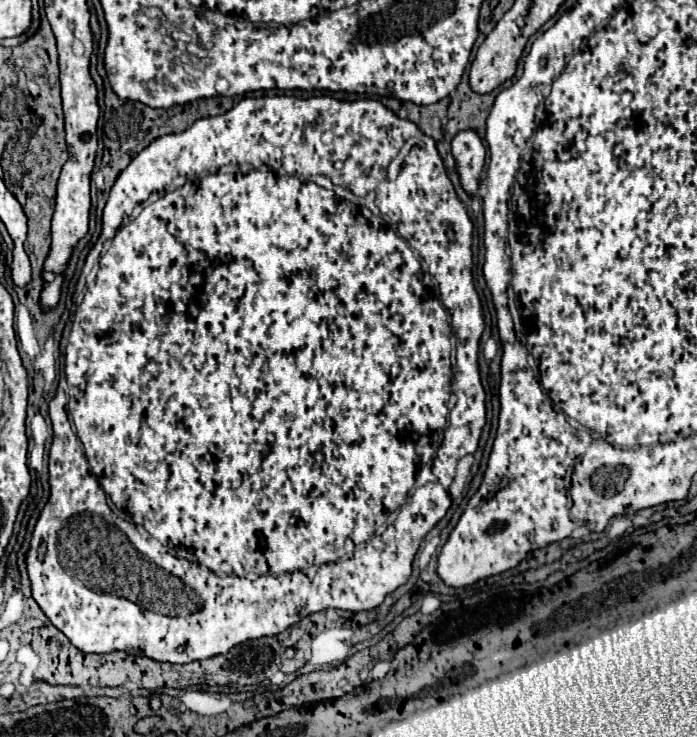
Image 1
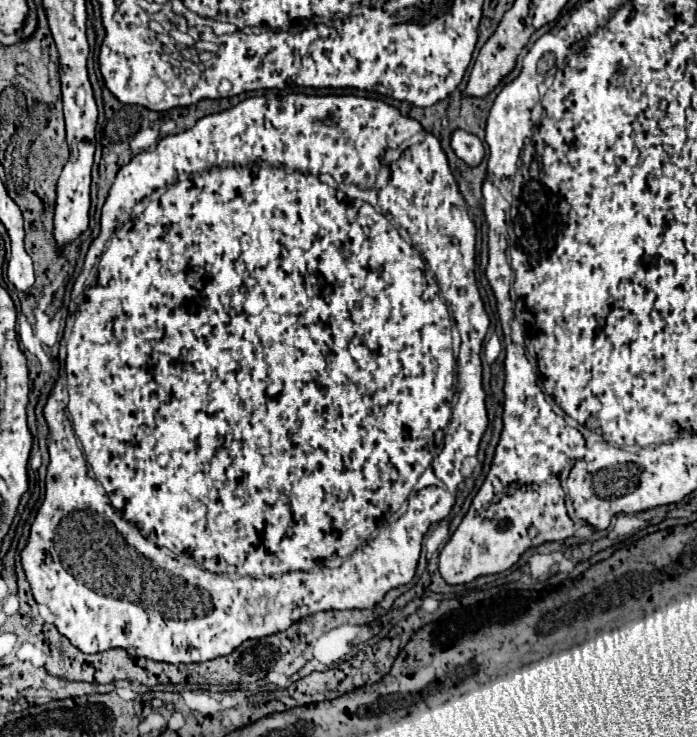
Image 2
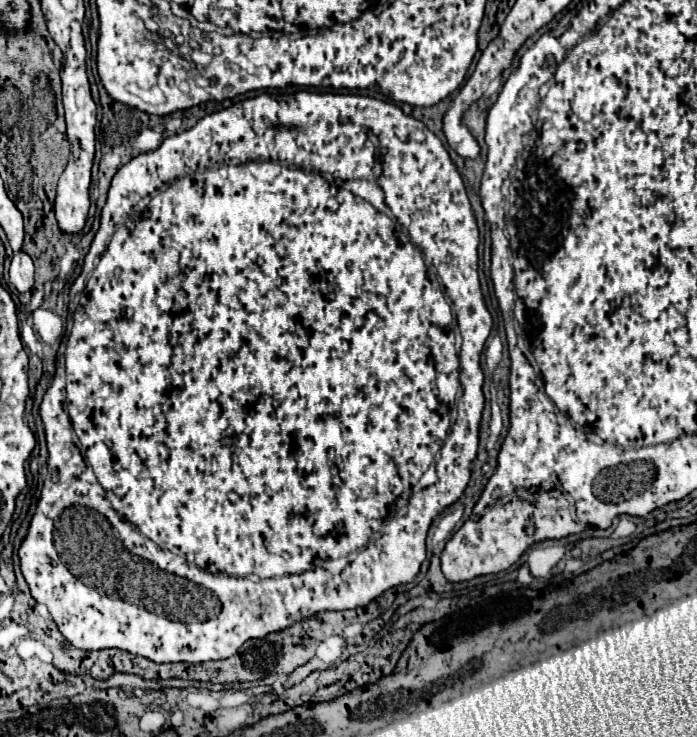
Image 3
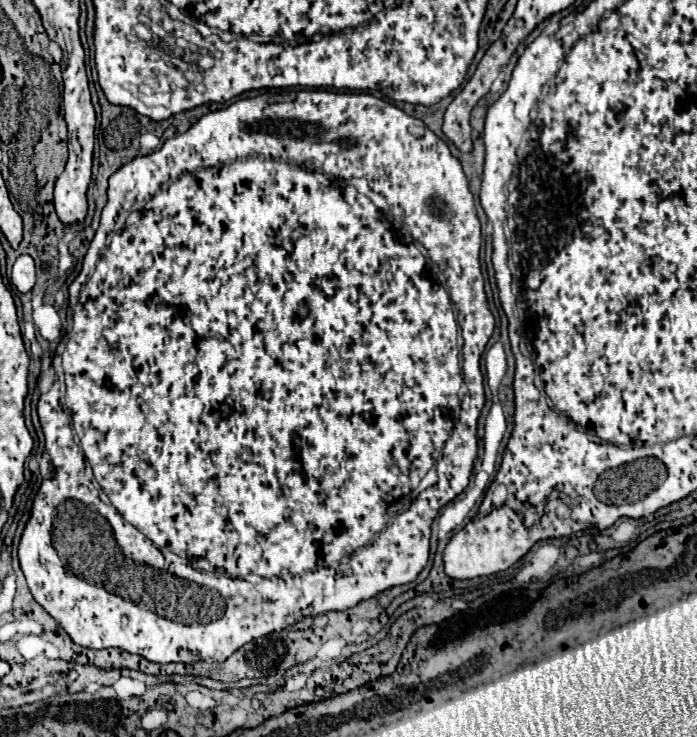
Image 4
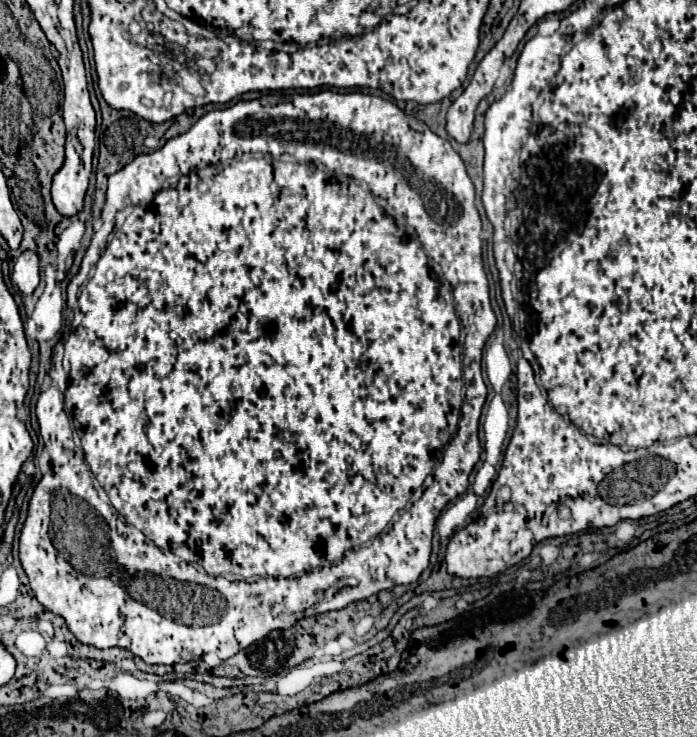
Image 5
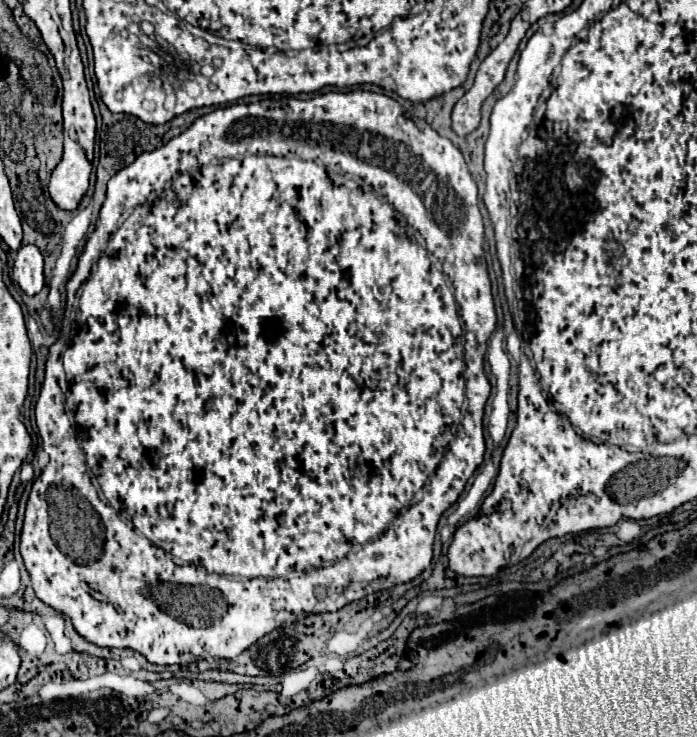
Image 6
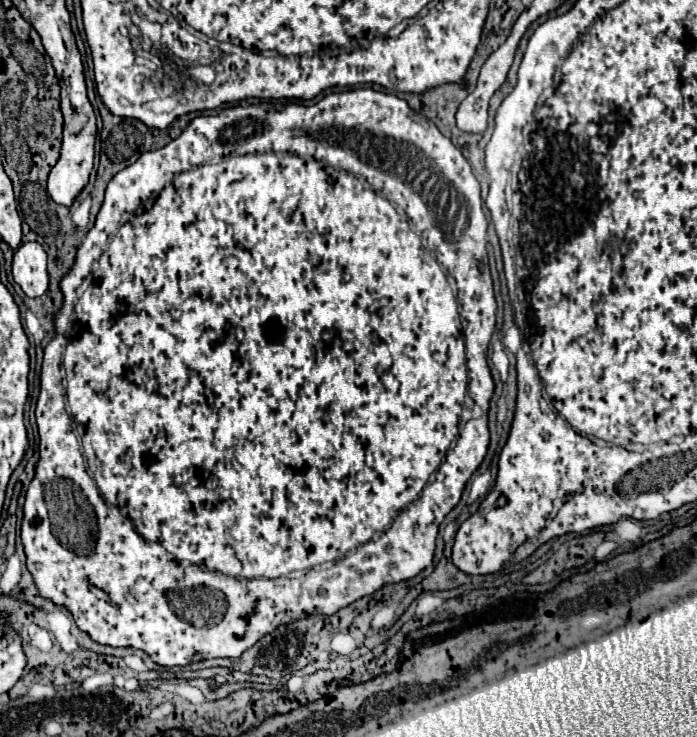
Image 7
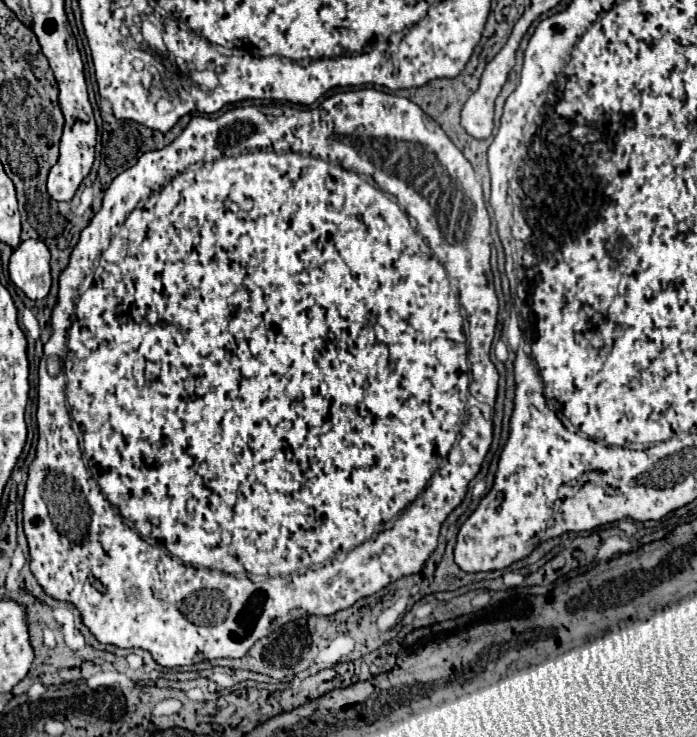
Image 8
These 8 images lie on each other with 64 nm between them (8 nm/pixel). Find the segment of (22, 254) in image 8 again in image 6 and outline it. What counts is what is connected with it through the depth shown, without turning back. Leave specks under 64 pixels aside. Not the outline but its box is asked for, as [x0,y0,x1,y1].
[12,244,46,296]

